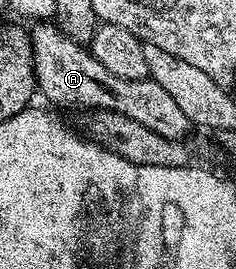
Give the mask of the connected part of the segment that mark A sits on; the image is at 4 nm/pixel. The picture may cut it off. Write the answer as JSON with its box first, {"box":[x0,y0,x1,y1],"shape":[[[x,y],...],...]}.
{"box":[30,23,193,141],"shape":[[[35,23],[30,26],[31,50],[33,51],[33,59],[35,64],[35,83],[38,92],[43,92],[43,97],[47,101],[52,101],[55,105],[76,105],[79,109],[87,109],[86,111],[104,109],[105,111],[113,111],[121,115],[129,115],[129,119],[137,119],[137,123],[149,127],[149,131],[157,131],[157,135],[165,135],[165,139],[177,139],[183,141],[186,133],[193,129],[191,120],[185,115],[185,111],[181,111],[181,107],[177,107],[177,103],[167,92],[161,88],[161,83],[153,80],[138,81],[137,79],[121,79],[117,75],[113,75],[109,71],[105,71],[105,67],[101,67],[101,63],[97,63],[97,59],[91,54],[90,48],[84,47],[80,42],[69,39],[59,26],[54,23]]]}

